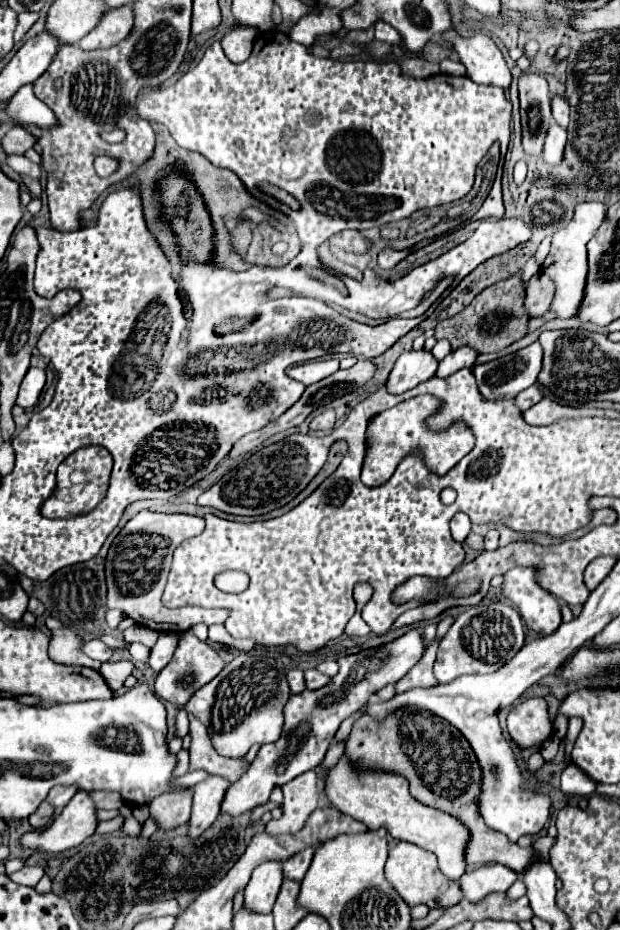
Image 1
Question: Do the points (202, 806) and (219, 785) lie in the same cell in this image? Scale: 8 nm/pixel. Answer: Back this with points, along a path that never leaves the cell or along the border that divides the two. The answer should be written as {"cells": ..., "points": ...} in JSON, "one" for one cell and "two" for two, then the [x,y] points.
{"cells":"one","points":[[212,797]]}

